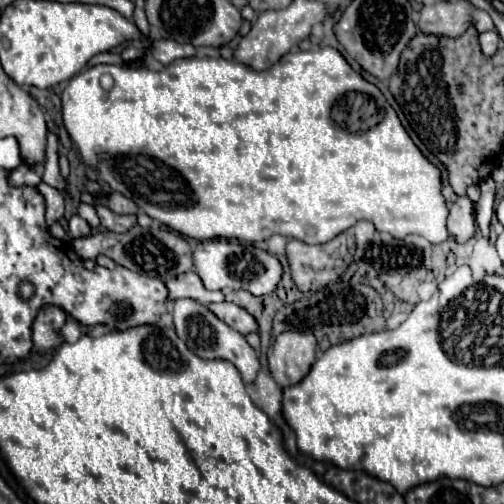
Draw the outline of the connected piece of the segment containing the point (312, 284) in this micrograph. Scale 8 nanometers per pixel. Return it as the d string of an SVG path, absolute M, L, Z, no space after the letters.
M352 228L342 232L334 240L330 240L326 244L318 244L318 246L310 246L310 244L304 244L300 240L290 240L286 244L286 258L288 258L288 264L290 264L290 276L292 276L294 286L300 292L310 292L310 290L320 290L328 282L338 280L338 276L352 262L352 254L354 254L352 248L350 248L352 240L354 240L354 230Z

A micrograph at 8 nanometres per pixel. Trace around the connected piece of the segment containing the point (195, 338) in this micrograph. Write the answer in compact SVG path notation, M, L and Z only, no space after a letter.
M188 298L176 300L174 302L174 326L176 326L178 338L182 338L186 342L186 346L196 356L200 356L200 358L224 358L238 368L244 382L254 382L254 378L260 370L260 360L258 360L256 352L248 346L246 338L240 332L236 332L234 328L224 324L220 318L216 318L216 314L208 310L208 306L200 304L198 300L188 300Z

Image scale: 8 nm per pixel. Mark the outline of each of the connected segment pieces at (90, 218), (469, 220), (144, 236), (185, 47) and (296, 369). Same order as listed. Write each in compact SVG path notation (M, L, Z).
M80 204L78 206L78 214L92 226L92 228L98 228L100 226L100 220L98 220L98 216L96 216L96 210L94 210L94 206L88 206L88 204Z
M468 196L458 198L448 214L448 232L450 238L454 238L458 244L470 240L474 236L476 224L474 224L474 204Z
M134 224L124 234L102 230L98 234L94 234L94 236L72 240L72 246L74 246L76 254L80 258L84 258L84 260L96 258L98 254L104 254L104 256L112 258L116 264L120 264L120 266L124 266L124 268L128 268L132 272L138 272L138 274L144 274L144 276L150 276L150 278L160 278L164 282L170 280L172 276L194 270L192 250L190 250L188 242L180 234L172 234L172 230L168 230L164 226L142 228L142 226Z
M152 40L150 52L164 66L172 64L172 60L178 60L178 58L192 58L192 56L196 56L196 50L194 50L192 44L178 44L174 40L160 40L160 42Z
M284 332L268 356L270 372L280 388L298 384L316 360L316 338L306 332Z

